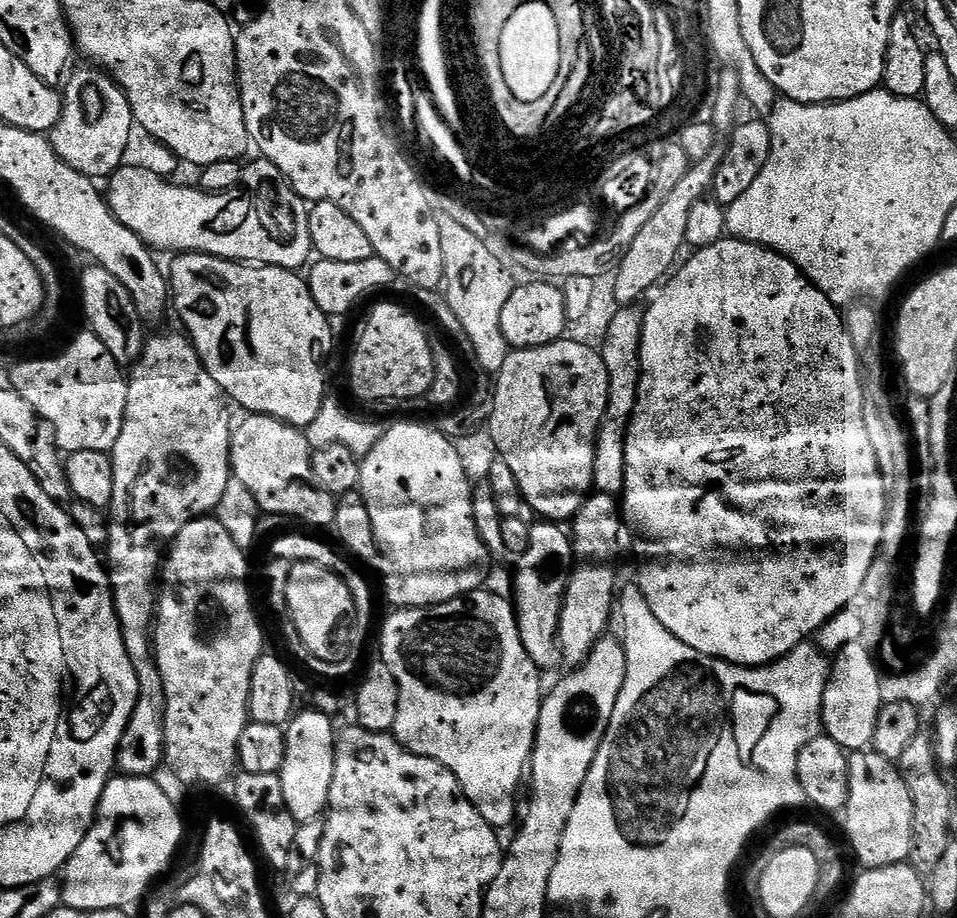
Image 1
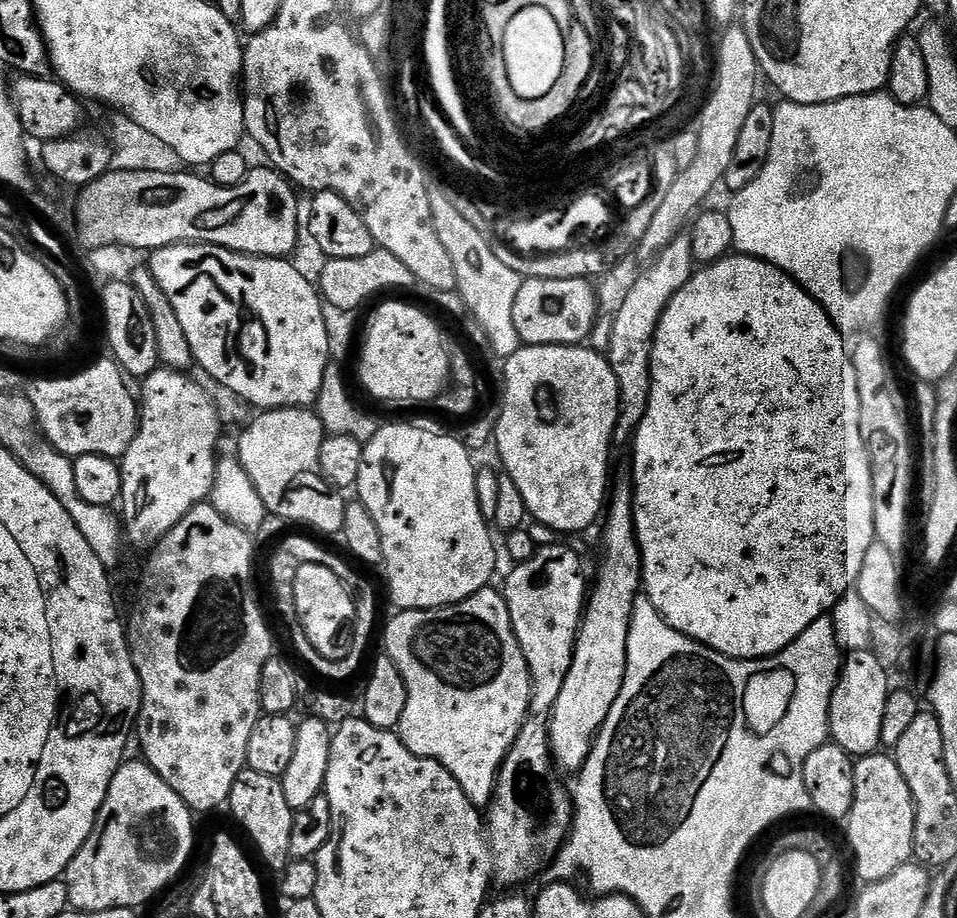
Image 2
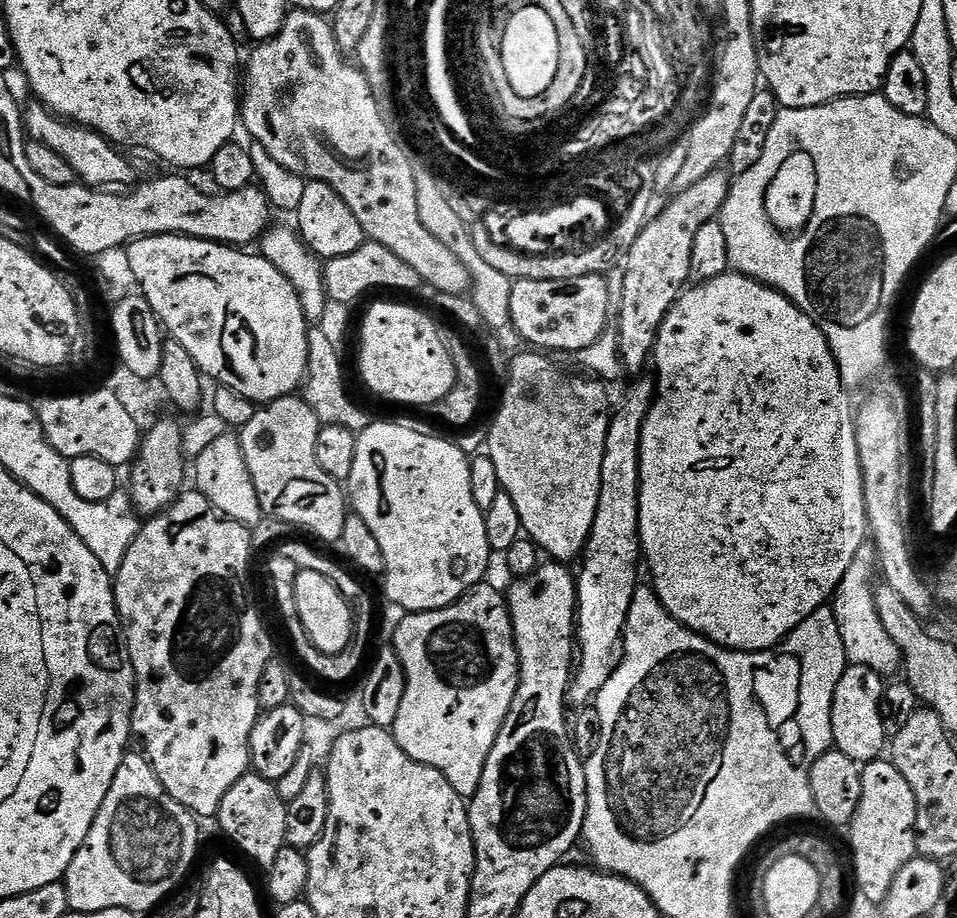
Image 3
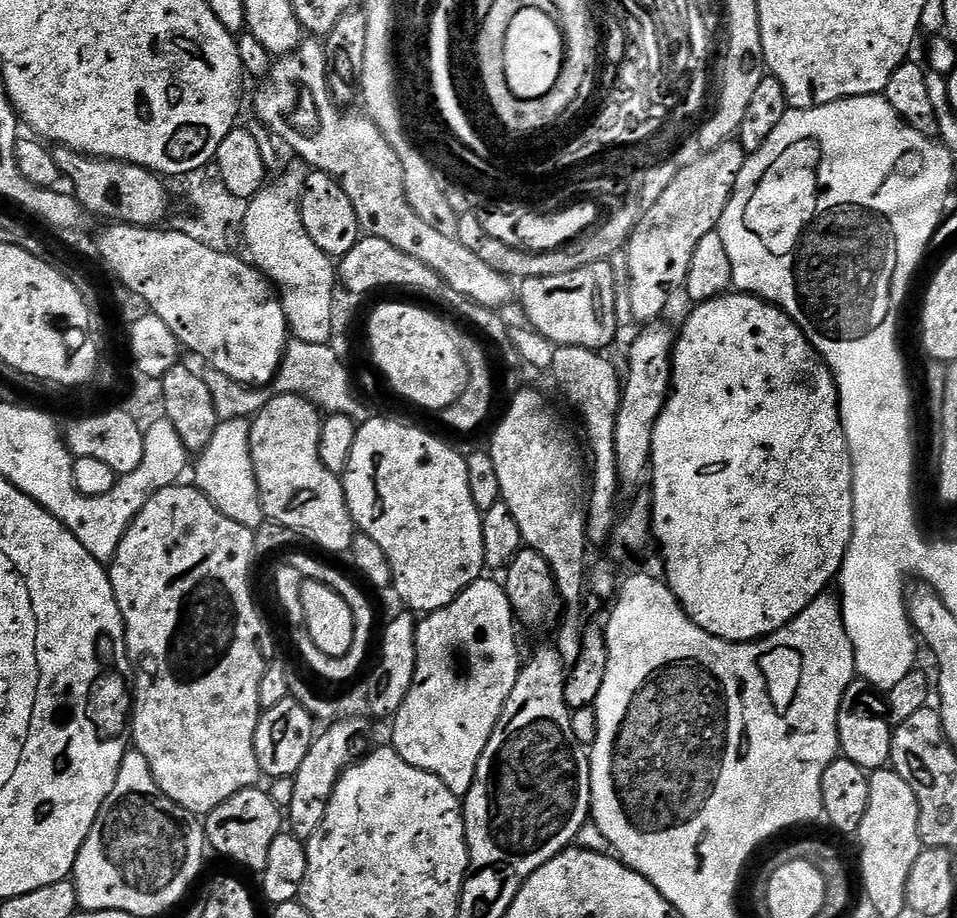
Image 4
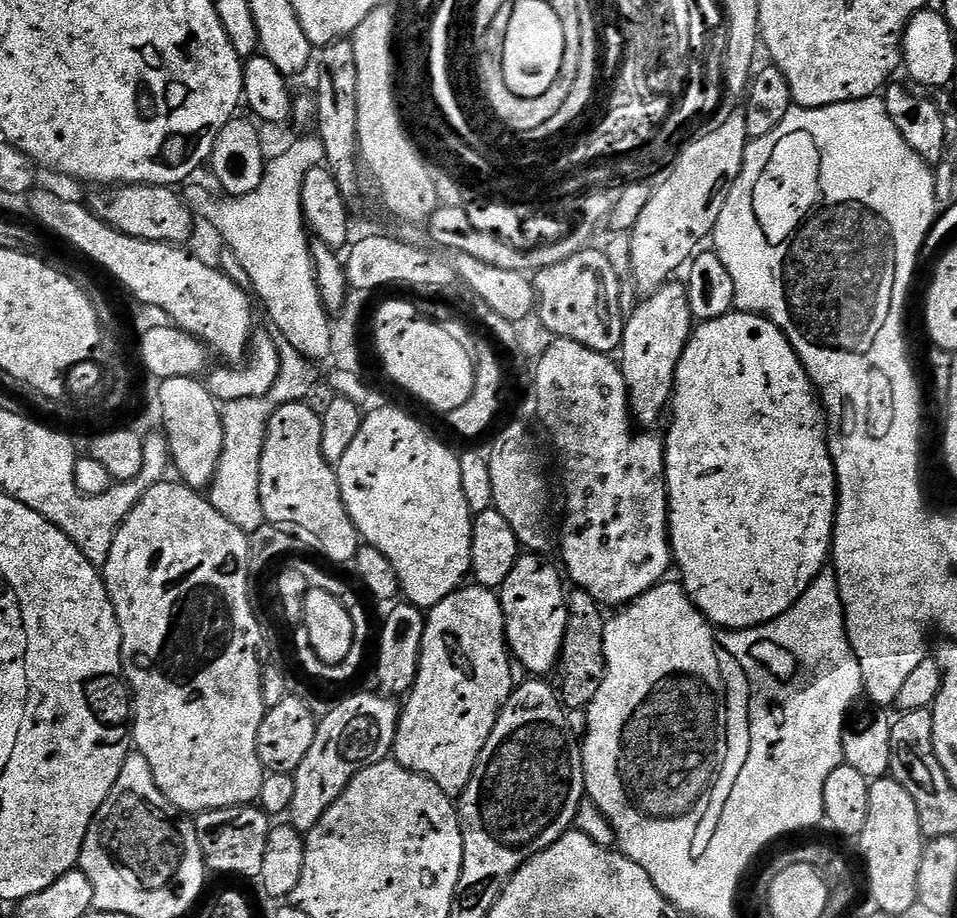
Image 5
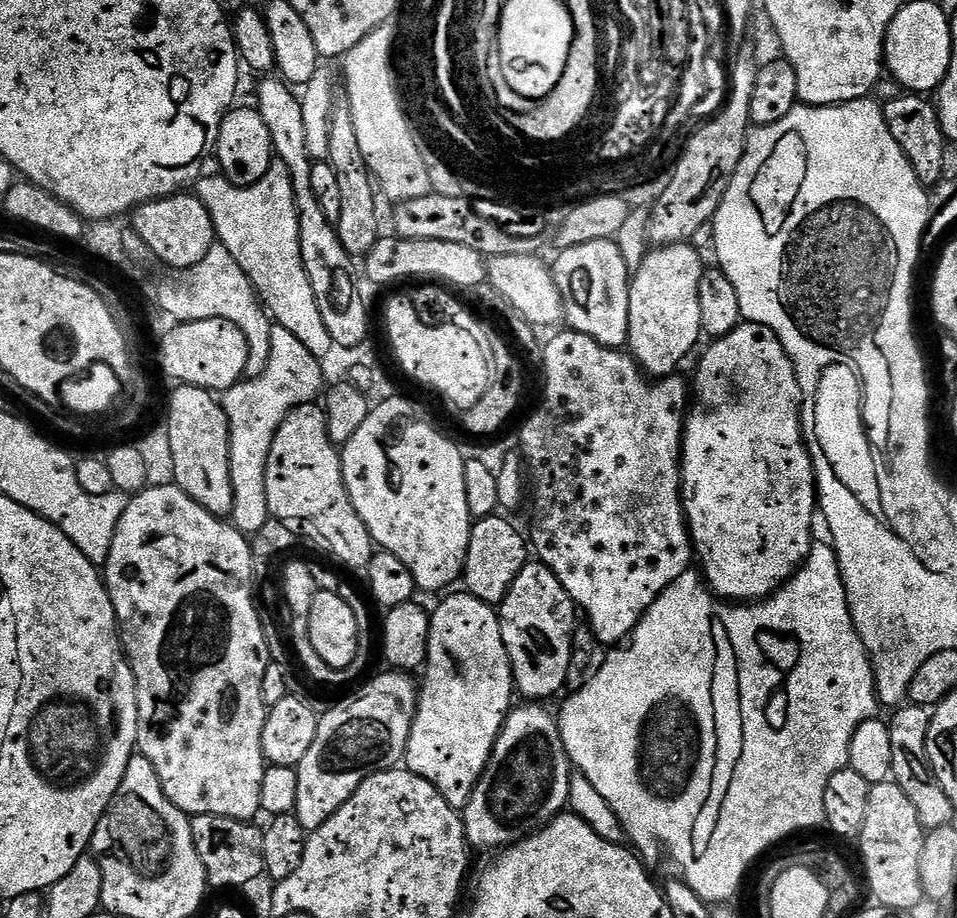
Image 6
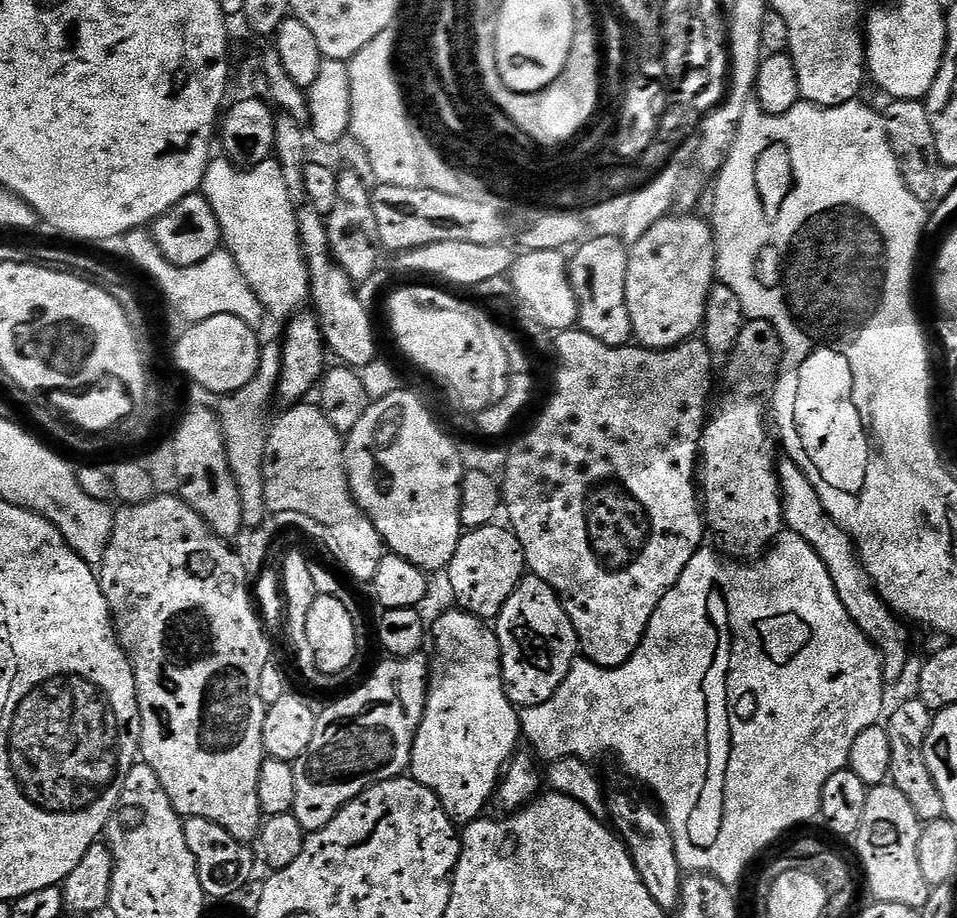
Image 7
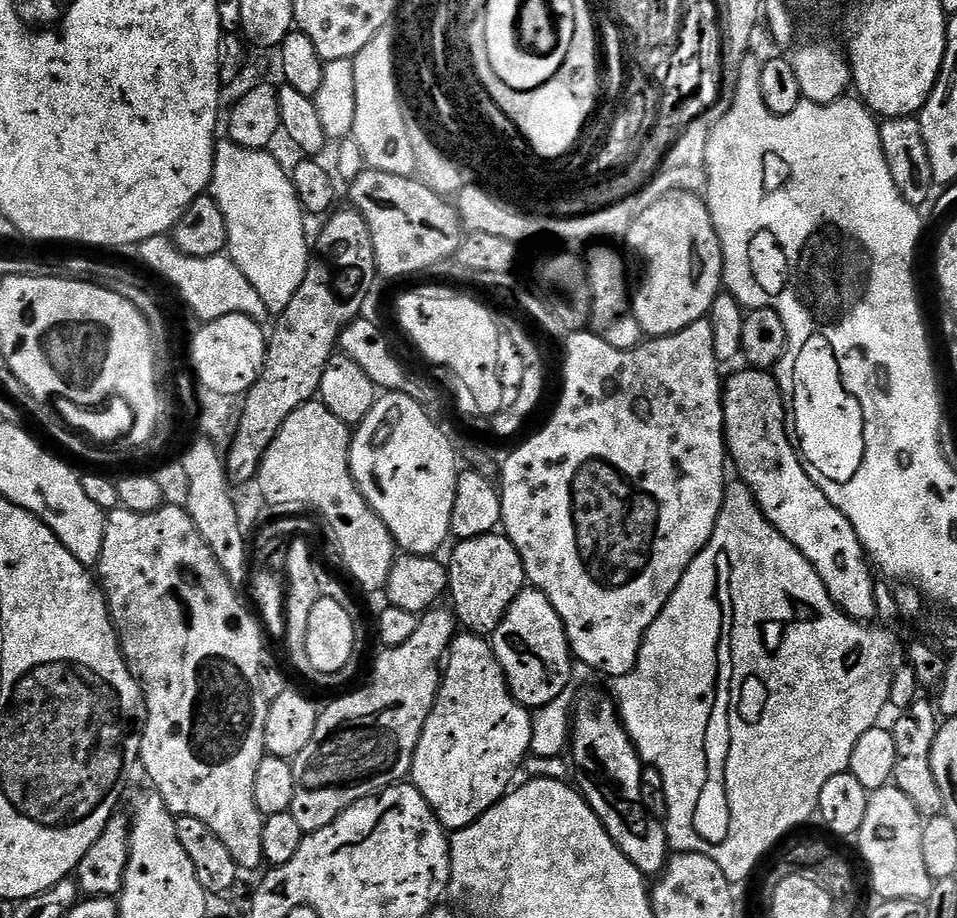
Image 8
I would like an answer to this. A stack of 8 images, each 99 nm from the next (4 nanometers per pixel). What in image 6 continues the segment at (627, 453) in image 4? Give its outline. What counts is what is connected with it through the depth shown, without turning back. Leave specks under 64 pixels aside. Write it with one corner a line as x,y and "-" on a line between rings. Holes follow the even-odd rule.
691,243
665,244
656,246
647,253
641,268
631,277
630,322
628,323
627,351
633,360
649,377
663,378
671,376
676,368
692,352
692,347
702,340
702,310
698,310
698,282
702,282
705,261
700,261
698,253

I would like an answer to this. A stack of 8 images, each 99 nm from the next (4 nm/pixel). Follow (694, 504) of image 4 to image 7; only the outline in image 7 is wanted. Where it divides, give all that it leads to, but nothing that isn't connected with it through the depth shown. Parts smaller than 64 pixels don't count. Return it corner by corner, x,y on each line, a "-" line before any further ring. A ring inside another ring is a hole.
748,320
738,338
736,348
727,357
728,392
720,409
704,426
704,438
700,443
702,459
698,464
698,488
702,493
702,512
706,524
720,535
720,540
729,548
727,551
736,558
759,558
776,543
785,531
784,497
780,491
778,475
778,455
772,449
772,440
768,437
768,424
764,421
764,396
768,387
782,372
782,353
778,330
769,320

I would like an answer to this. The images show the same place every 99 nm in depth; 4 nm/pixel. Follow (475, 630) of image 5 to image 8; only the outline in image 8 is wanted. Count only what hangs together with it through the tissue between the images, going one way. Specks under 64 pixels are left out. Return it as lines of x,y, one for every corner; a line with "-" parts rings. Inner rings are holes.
453,636
442,668
440,693
436,695
432,713
426,718
426,726
418,738
410,773
410,783
420,791
429,810
444,829
470,826
483,812
508,795
514,784
512,779
516,772
518,776
532,746
532,718
533,713
512,698
508,679
491,643
482,636

